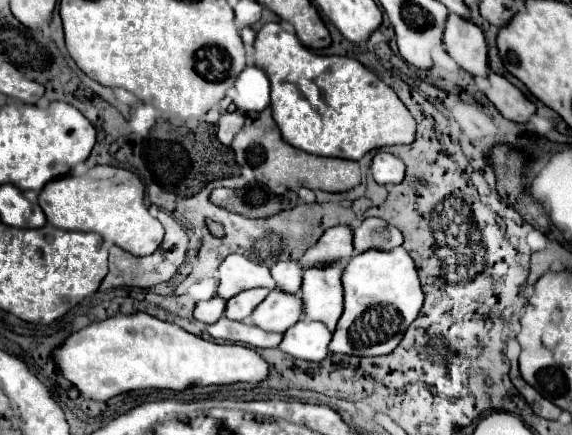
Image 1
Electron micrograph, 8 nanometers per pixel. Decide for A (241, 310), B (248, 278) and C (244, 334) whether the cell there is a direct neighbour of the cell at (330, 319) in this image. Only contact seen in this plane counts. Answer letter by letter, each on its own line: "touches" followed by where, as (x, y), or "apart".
A: apart
B: apart
C: apart

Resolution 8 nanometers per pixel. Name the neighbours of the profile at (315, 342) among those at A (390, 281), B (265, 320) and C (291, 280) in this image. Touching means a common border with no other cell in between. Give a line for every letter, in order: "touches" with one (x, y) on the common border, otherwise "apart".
A: touches (329, 343)
B: touches (293, 324)
C: apart

